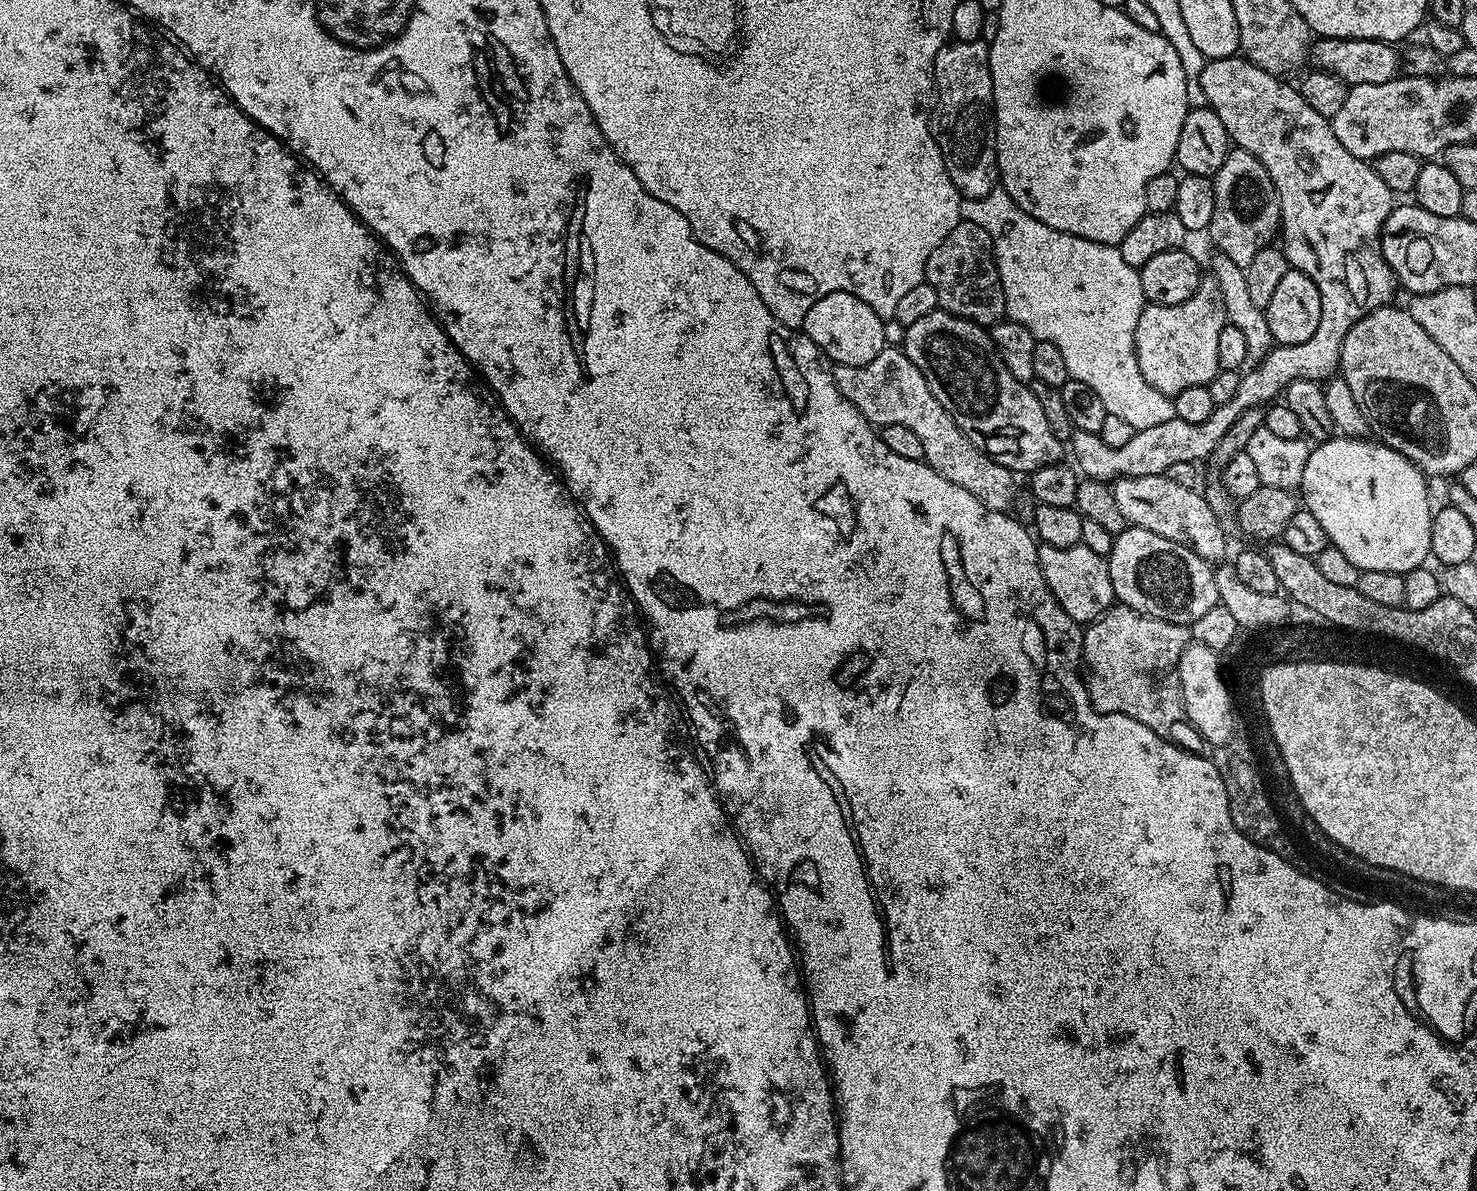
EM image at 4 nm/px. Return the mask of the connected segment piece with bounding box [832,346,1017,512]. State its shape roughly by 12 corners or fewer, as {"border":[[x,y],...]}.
{"border":[[899,347],[837,364],[874,426],[901,425],[924,463],[1008,512],[1017,477],[966,438]]}

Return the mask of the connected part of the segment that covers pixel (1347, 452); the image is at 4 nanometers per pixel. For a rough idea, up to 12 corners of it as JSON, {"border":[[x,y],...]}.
{"border":[[1368,438],[1308,453],[1302,504],[1361,572],[1432,550],[1429,481]]}

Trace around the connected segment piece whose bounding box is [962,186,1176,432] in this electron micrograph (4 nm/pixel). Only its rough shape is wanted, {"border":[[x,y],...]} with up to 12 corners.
{"border":[[1003,186],[965,199],[1007,319],[1137,432],[1176,419],[1138,370],[1146,301],[1119,247]]}

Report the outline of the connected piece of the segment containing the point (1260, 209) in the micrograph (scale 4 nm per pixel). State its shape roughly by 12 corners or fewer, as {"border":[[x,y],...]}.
{"border":[[1254,154],[1216,172],[1216,250],[1247,268],[1281,231],[1280,199]]}

